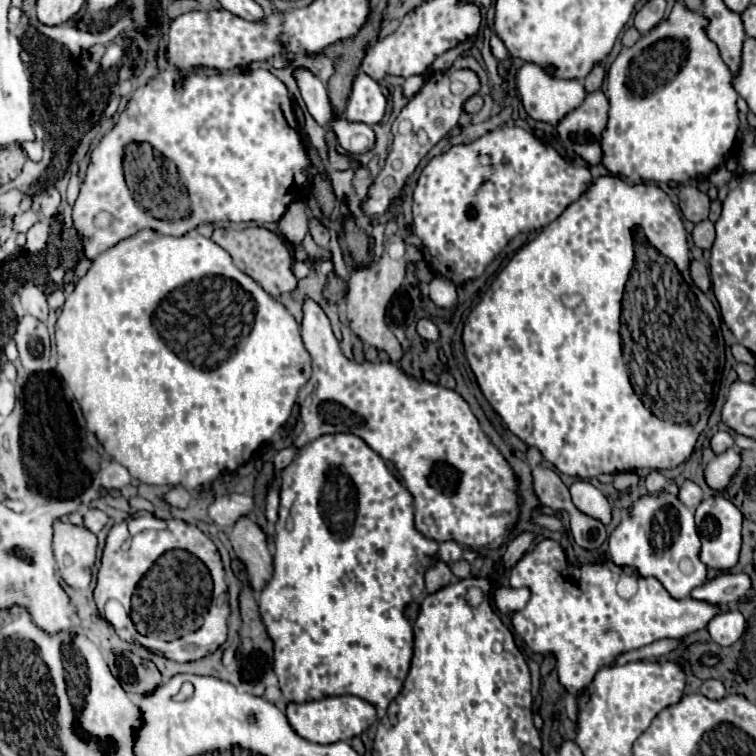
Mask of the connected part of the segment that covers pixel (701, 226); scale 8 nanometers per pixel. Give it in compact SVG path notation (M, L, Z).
M702 220L694 226L694 232L692 232L692 240L698 248L706 250L712 246L714 242L714 224L710 220Z

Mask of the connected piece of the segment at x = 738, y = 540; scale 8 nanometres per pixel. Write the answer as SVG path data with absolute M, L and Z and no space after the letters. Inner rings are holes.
M716 494L710 496L706 500L702 500L696 508L696 530L698 536L702 540L702 552L700 552L700 560L714 570L730 570L736 566L738 562L738 554L740 554L740 544L742 544L742 514L740 510L726 500L724 496Z

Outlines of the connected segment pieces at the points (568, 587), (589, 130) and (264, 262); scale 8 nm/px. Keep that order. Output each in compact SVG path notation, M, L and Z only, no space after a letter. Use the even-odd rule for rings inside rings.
M540 540L532 550L528 550L516 566L510 570L508 576L508 588L522 588L526 586L530 590L530 600L524 610L512 612L510 622L516 630L516 634L528 644L528 648L536 654L552 654L556 658L556 670L558 670L558 680L564 688L564 692L578 696L582 688L586 688L594 674L602 668L608 666L616 660L620 652L636 650L646 644L652 644L662 638L684 638L696 630L706 628L706 624L724 608L712 606L708 602L700 602L694 598L684 598L684 600L674 600L664 586L656 578L638 578L638 592L624 600L616 594L616 576L620 574L638 574L636 568L632 566L616 566L612 560L586 560L578 564L570 564L564 548L556 540Z
M602 90L586 96L582 106L572 110L556 132L564 142L564 148L574 150L588 164L596 166L602 162L602 130L608 122L608 100Z
M216 228L212 234L212 240L222 246L234 264L248 274L254 282L258 282L272 298L278 298L280 294L290 294L298 280L292 274L294 266L294 248L292 242L288 242L284 236L266 230L266 228L246 228L246 230L232 230L232 228Z

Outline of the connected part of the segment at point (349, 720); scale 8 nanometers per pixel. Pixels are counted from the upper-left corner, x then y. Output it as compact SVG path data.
M328 696L306 704L292 702L288 704L286 714L288 714L288 720L292 722L292 728L302 738L308 738L310 742L320 742L320 744L338 742L338 740L348 742L350 738L360 736L364 730L368 730L376 720L376 708L358 696Z

